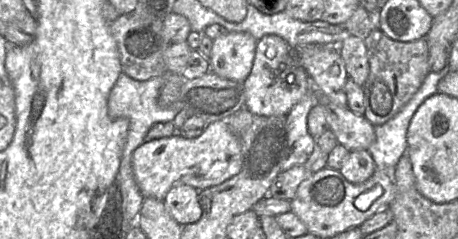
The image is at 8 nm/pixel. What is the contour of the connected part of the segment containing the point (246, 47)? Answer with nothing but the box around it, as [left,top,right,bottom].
[210,32,257,82]

